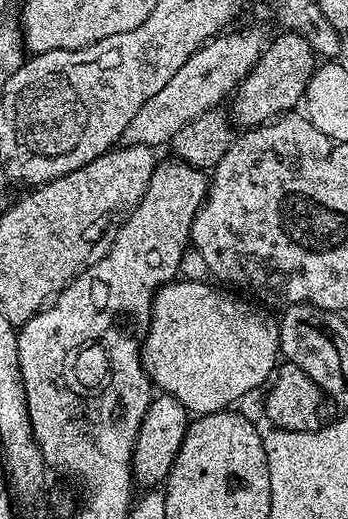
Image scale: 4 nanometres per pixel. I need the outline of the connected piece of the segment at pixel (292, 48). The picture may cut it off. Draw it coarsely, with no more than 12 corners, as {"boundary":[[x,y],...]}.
{"boundary":[[299,33],[267,44],[235,90],[235,124],[297,108],[316,54]]}

